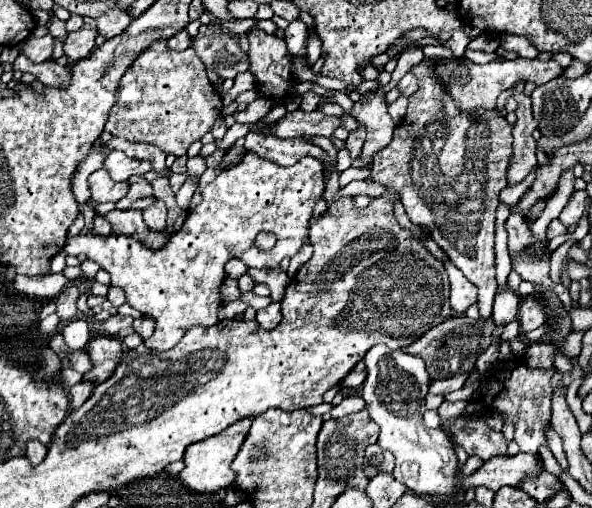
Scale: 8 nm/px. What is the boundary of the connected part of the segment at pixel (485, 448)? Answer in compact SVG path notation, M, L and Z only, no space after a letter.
M457 417L447 425L447 433L455 445L465 449L467 455L477 455L483 461L507 455L503 433L489 429L489 425L479 417Z

